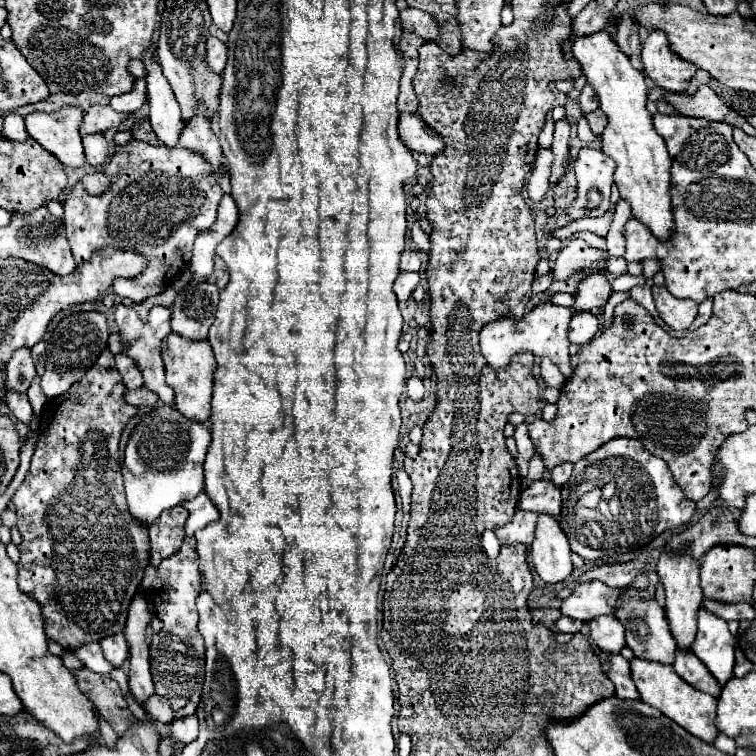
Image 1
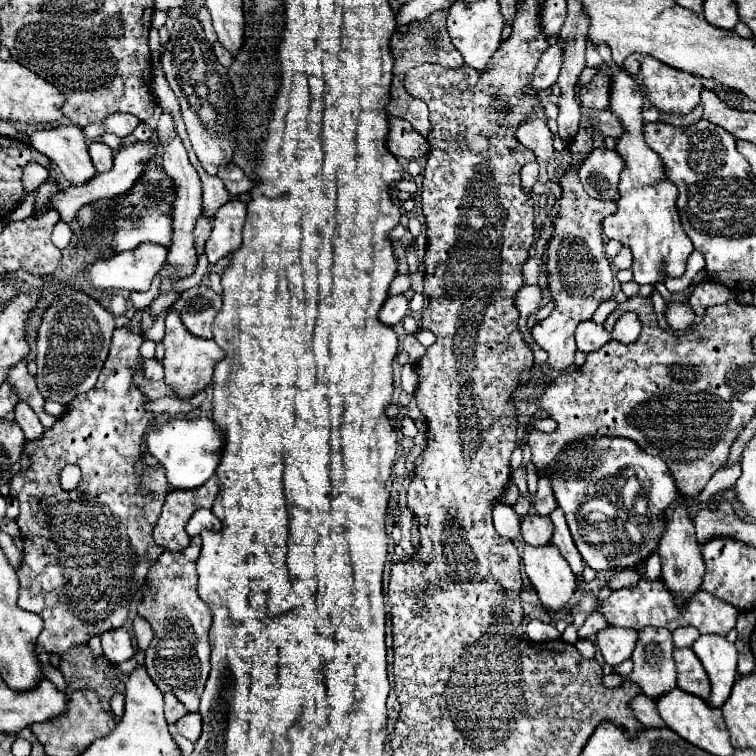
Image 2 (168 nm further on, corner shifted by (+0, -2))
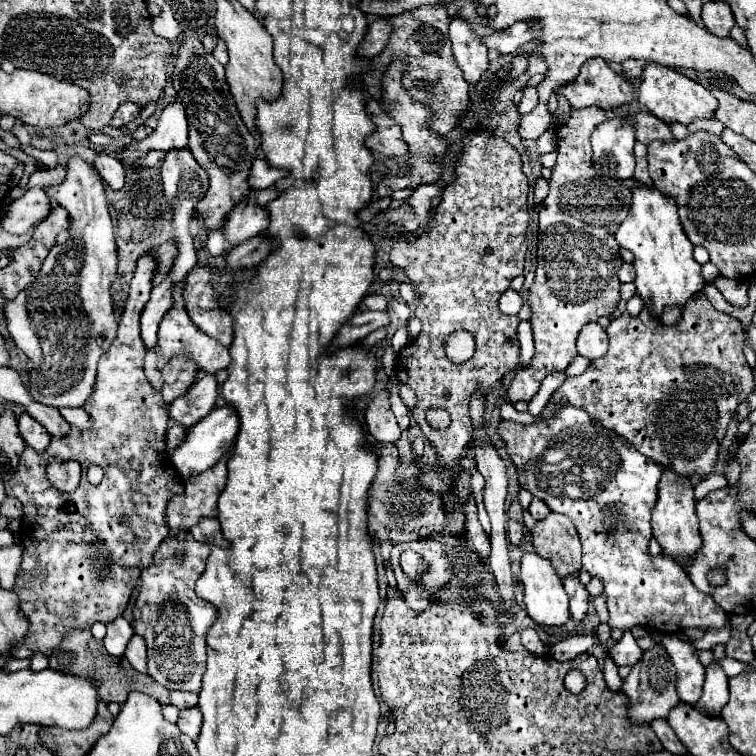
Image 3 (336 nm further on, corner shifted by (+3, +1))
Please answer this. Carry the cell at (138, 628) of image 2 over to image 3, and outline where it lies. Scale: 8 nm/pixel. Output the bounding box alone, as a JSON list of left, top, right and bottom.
[125,635,147,673]

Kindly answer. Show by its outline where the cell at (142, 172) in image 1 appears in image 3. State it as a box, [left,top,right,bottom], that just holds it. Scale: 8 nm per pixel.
[249,157,289,189]

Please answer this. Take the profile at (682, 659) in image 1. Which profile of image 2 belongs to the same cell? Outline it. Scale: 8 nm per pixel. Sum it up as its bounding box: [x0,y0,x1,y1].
[674,648,712,700]

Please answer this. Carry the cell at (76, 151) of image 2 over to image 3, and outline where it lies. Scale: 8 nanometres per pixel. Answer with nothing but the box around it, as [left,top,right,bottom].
[3,157,117,409]

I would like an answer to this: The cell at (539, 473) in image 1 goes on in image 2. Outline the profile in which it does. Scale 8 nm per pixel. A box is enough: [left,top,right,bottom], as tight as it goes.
[514,494,532,516]

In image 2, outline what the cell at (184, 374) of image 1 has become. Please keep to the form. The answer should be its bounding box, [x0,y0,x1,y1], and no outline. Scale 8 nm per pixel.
[162,312,224,400]

